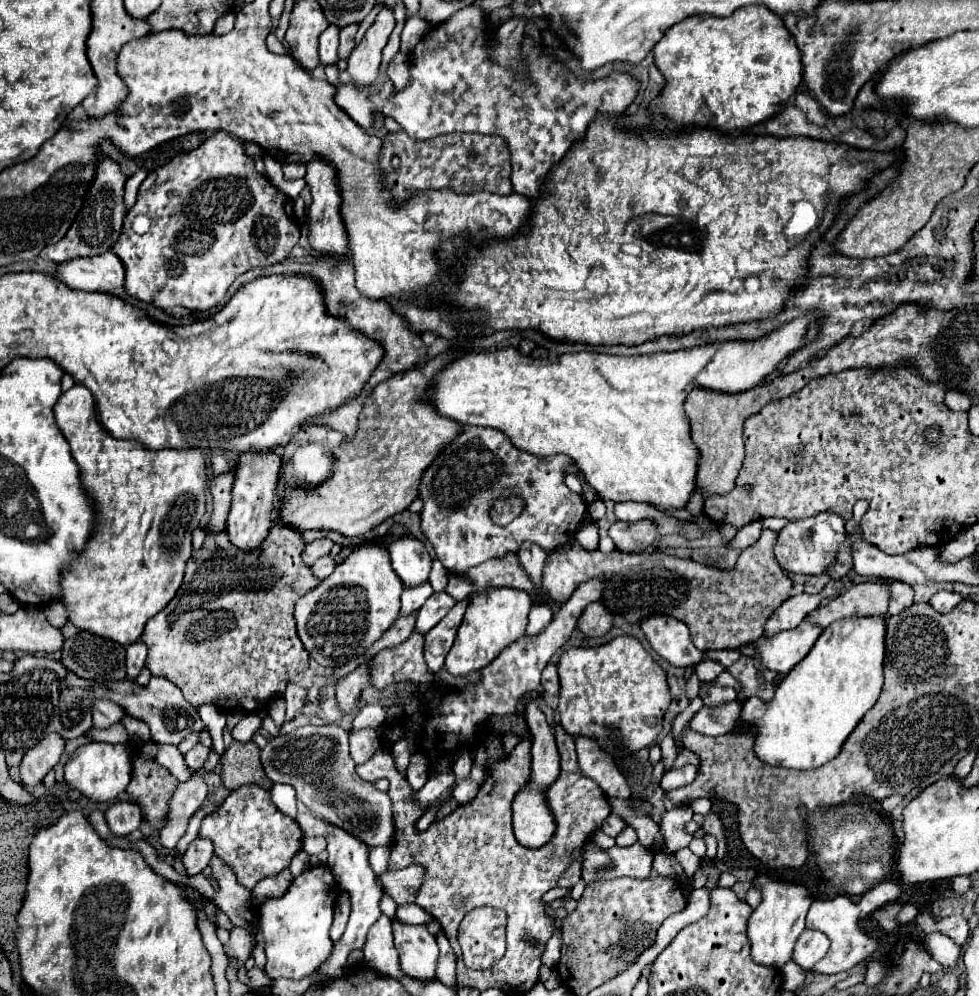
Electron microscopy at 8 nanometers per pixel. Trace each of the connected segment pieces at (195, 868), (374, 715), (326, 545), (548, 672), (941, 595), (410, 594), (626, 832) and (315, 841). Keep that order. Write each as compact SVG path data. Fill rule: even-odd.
M196 838L196 840L188 846L188 850L184 852L184 856L182 856L186 874L188 874L188 876L194 876L194 874L200 874L204 868L208 868L212 854L214 854L214 846L212 846L208 840Z
M368 704L368 706L364 706L358 712L358 716L354 718L354 724L352 726L354 728L368 728L368 726L378 728L378 726L384 724L384 720L386 720L384 706L380 706L380 704Z
M314 540L312 544L308 544L308 546L304 548L304 552L302 552L302 562L304 562L306 566L312 566L318 558L326 556L326 554L330 552L330 548L332 548L332 542L330 542L330 540Z
M548 664L541 674L541 684L544 693L547 695L558 695L560 691L560 681L557 666Z
M940 590L930 598L930 604L934 606L934 610L938 612L950 612L958 602L962 600L962 596L958 592L948 592L948 590Z
M424 582L424 586L416 586L416 590L404 590L400 616L408 616L412 612L418 612L430 596L432 596L430 582Z
M626 826L616 838L618 846L630 846L630 844L636 844L636 842L638 842L638 836L636 836L636 830L632 826Z
M314 836L314 838L304 838L304 850L308 854L320 854L322 850L326 850L326 840L322 836Z

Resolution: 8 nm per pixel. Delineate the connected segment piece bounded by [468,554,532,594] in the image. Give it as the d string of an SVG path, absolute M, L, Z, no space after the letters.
M506 554L504 558L476 566L476 570L468 572L468 578L476 586L476 592L486 586L514 586L532 594L532 582L528 582L528 576L520 570L516 554Z

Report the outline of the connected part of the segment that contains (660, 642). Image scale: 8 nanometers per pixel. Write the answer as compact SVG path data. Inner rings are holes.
M656 616L644 620L640 626L654 652L672 666L686 668L688 664L702 660L704 652L692 646L688 626L684 626L684 622L676 622L676 618Z

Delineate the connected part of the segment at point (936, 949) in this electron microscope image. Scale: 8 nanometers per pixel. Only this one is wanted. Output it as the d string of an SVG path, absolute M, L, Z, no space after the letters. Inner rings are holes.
M938 932L928 934L924 938L924 946L936 962L940 962L946 968L956 968L956 960L960 958L960 948L948 936Z

